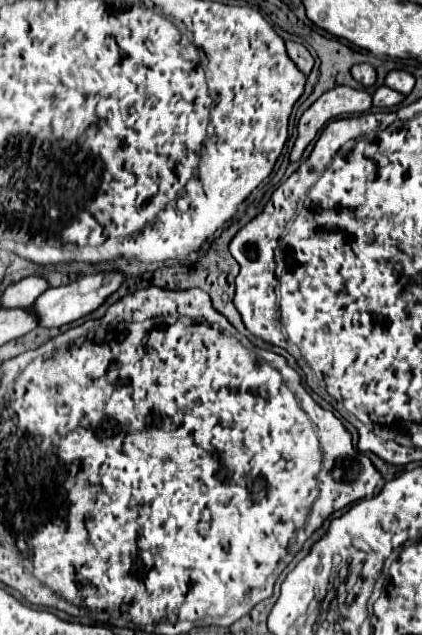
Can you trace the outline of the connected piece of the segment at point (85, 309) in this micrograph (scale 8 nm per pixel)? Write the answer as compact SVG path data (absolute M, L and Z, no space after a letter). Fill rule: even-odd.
M96 273L96 275L88 275L82 277L70 285L64 287L56 287L56 289L46 289L30 307L30 311L34 313L34 317L38 319L40 327L62 327L66 323L72 323L76 319L80 319L82 315L92 313L96 307L102 305L102 301L114 293L122 283L122 275L120 273Z

